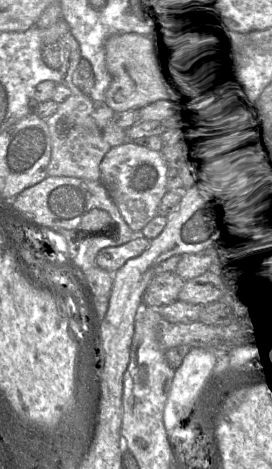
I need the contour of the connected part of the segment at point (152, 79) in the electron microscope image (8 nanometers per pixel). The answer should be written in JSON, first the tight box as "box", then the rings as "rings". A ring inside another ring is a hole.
{"box":[104,33,181,113],"rings":[[[135,33],[113,34],[106,39],[104,48],[107,70],[112,77],[105,104],[115,113],[181,100],[179,89],[164,70],[148,38]]]}

